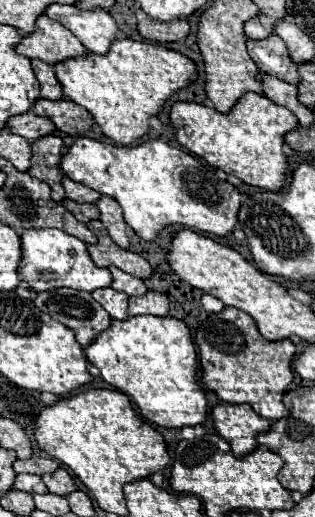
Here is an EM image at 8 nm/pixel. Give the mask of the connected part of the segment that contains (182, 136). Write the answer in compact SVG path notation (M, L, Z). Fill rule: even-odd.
M244 94L228 114L196 102L174 102L170 122L176 132L176 142L188 152L204 158L212 168L234 174L248 186L262 190L280 190L286 174L286 156L282 152L284 134L298 126L296 116L274 104L262 94Z

